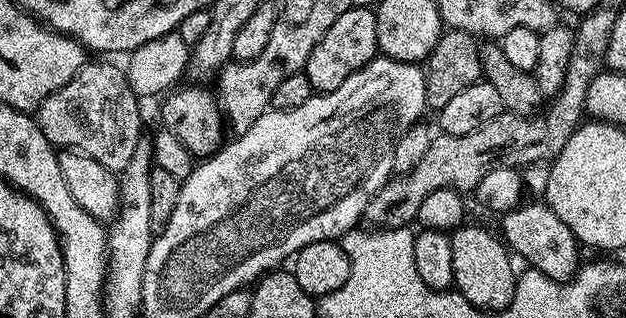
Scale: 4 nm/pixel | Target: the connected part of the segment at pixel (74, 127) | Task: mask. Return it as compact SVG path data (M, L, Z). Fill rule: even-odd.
M88 62L83 69L61 90L49 94L42 100L37 109L39 129L45 134L45 138L54 144L59 150L74 150L84 152L89 158L101 162L110 172L120 173L125 166L129 166L129 158L133 158L133 150L137 150L141 139L139 133L139 104L140 97L136 96L134 90L129 86L127 73L122 67L115 64L94 64Z

